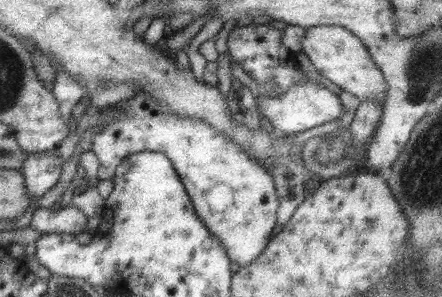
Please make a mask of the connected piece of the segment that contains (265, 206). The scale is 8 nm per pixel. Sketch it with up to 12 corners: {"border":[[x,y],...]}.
{"border":[[136,94],[91,139],[98,180],[170,160],[230,261],[276,227],[274,181],[209,123]]}

